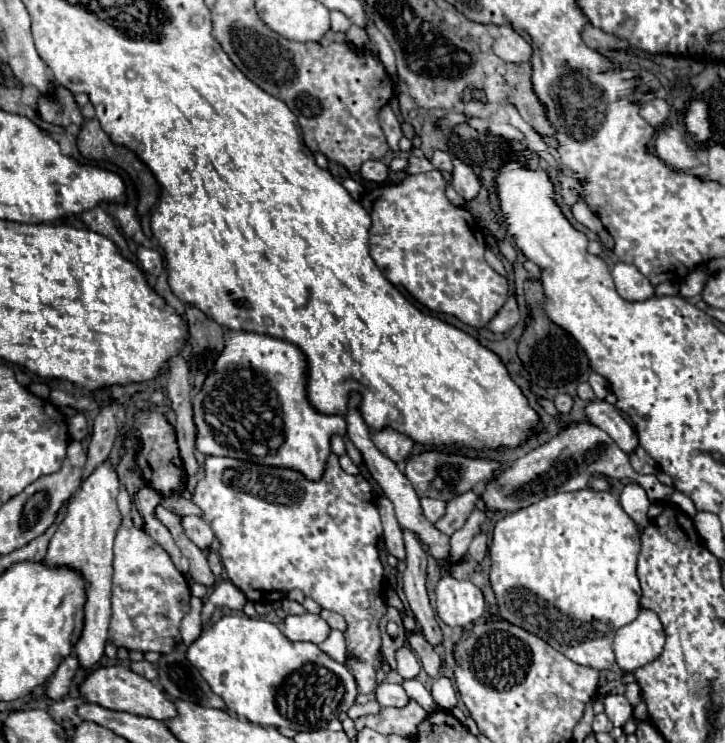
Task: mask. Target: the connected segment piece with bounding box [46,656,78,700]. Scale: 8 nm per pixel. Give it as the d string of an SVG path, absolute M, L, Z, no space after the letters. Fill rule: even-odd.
M68 656L68 658L60 664L60 668L56 670L54 678L48 682L46 696L52 698L52 700L60 700L62 696L66 696L66 694L68 694L70 680L72 680L76 668L78 668L78 660L76 660L74 656Z

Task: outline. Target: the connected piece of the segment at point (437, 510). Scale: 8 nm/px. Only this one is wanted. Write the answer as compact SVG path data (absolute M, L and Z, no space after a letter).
M422 498L422 510L424 510L424 516L430 522L438 522L438 518L442 518L442 514L446 512L446 502L432 500L432 498Z

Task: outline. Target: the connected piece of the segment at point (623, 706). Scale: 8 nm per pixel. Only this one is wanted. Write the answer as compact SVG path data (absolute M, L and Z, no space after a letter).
M606 694L604 698L604 712L610 718L610 722L614 726L624 726L628 722L628 718L632 716L632 706L626 700L626 696L618 696L618 694Z

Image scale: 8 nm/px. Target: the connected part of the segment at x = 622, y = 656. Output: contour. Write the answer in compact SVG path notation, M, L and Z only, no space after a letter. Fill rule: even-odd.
M640 610L638 618L618 630L612 650L624 672L634 672L654 662L664 648L664 628L652 610Z

